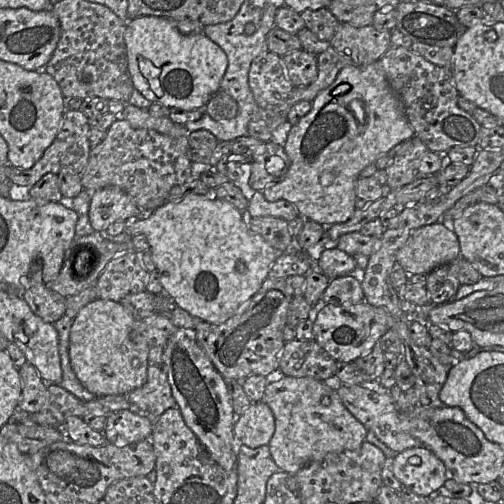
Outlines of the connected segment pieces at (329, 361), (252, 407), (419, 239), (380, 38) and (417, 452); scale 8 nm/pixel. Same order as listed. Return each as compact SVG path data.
M293 339L282 348L278 370L288 376L334 380L336 362L315 340Z
M261 401L252 402L233 425L239 443L250 448L268 445L275 431L275 419L270 407Z
M447 221L418 228L399 249L399 264L409 275L428 274L436 267L461 257L457 235Z
M341 23L337 32L330 39L329 46L350 57L355 65L369 65L378 61L391 47L391 31L378 30L372 24L355 27L348 23Z
M423 446L396 453L392 458L392 470L404 488L425 497L442 491L449 477L445 464Z

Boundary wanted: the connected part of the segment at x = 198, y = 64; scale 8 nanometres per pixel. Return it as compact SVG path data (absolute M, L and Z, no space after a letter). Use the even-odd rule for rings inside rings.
M139 16L126 21L125 45L128 71L134 86L152 103L169 108L193 111L204 108L210 97L220 89L228 59L219 45L204 33L183 34L176 21L159 16Z

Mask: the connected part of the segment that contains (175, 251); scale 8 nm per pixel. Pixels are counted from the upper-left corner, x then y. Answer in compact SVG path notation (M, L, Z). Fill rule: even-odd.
M198 194L187 195L179 201L166 201L147 214L140 215L134 219L134 230L145 235L148 240L164 292L194 317L213 324L221 324L247 310L247 304L260 290L268 278L271 265L282 253L300 252L310 261L312 269L316 268L316 261L324 250L336 248L336 241L324 234L306 251L298 249L296 245L285 252L278 251L248 227L242 212L234 205L219 198L211 200ZM239 261L244 263L244 271L237 270Z

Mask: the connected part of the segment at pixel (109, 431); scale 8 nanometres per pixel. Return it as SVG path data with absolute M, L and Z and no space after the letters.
M122 409L107 416L103 434L106 441L127 445L150 439L153 422L131 410Z

